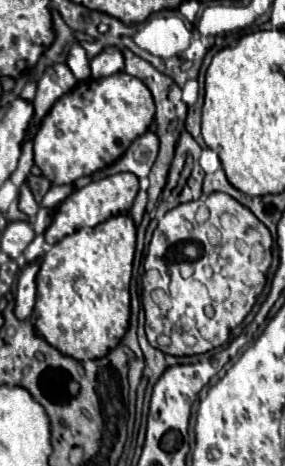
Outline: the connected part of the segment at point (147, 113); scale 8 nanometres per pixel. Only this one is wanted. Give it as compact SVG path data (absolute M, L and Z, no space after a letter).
M118 72L104 78L80 80L72 92L58 98L42 120L34 136L34 164L52 184L72 184L116 162L150 128L152 118L152 94L138 78Z

